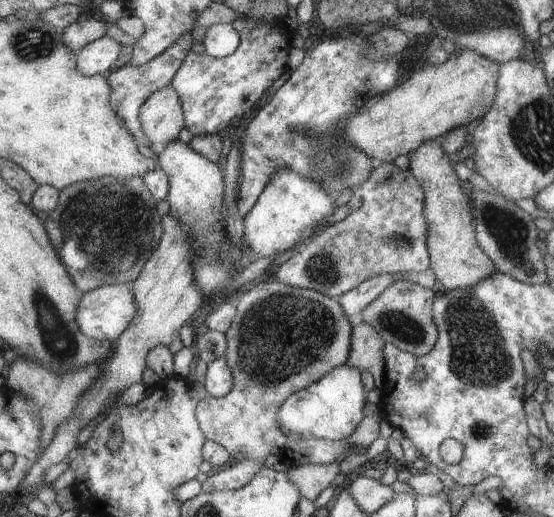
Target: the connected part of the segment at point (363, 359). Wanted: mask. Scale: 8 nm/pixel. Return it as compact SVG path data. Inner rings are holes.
M364 322L353 326L351 331L351 353L348 356L347 366L358 368L360 372L370 372L374 378L375 388L384 388L387 382L385 375L384 346L386 342L372 328Z

